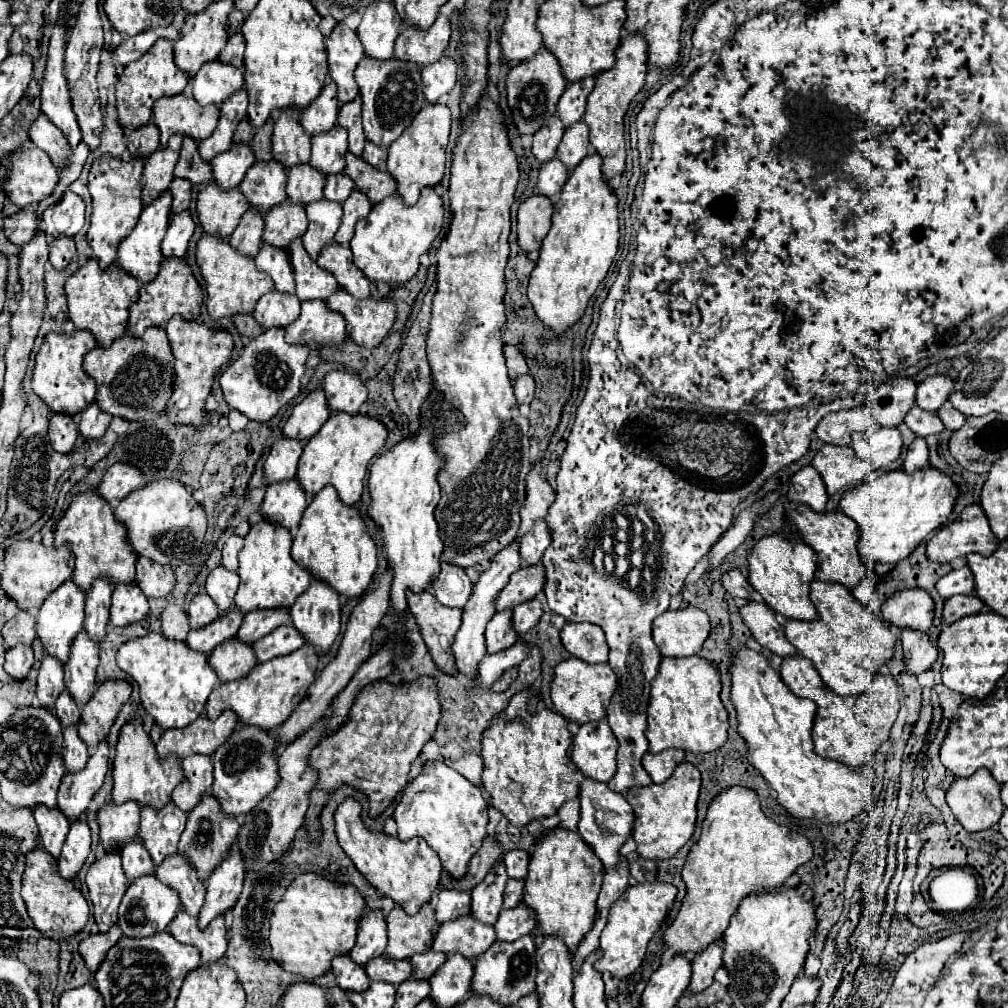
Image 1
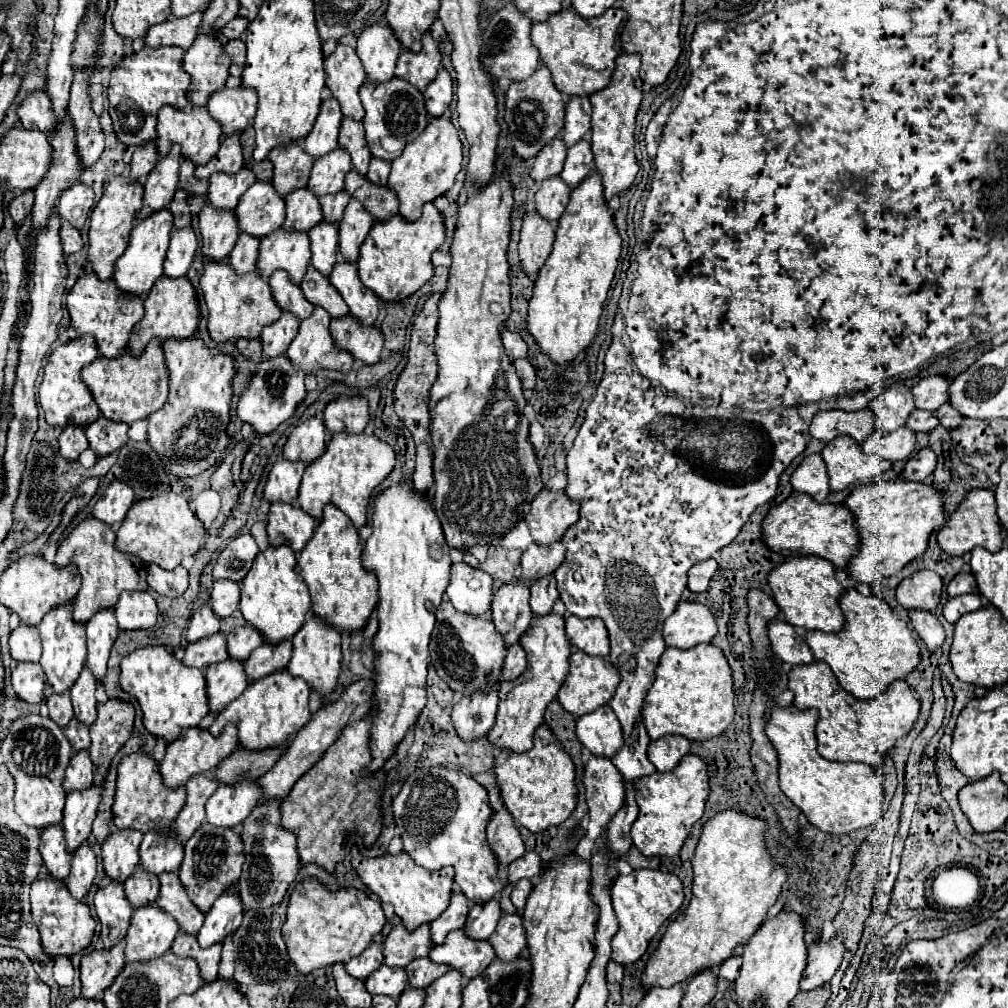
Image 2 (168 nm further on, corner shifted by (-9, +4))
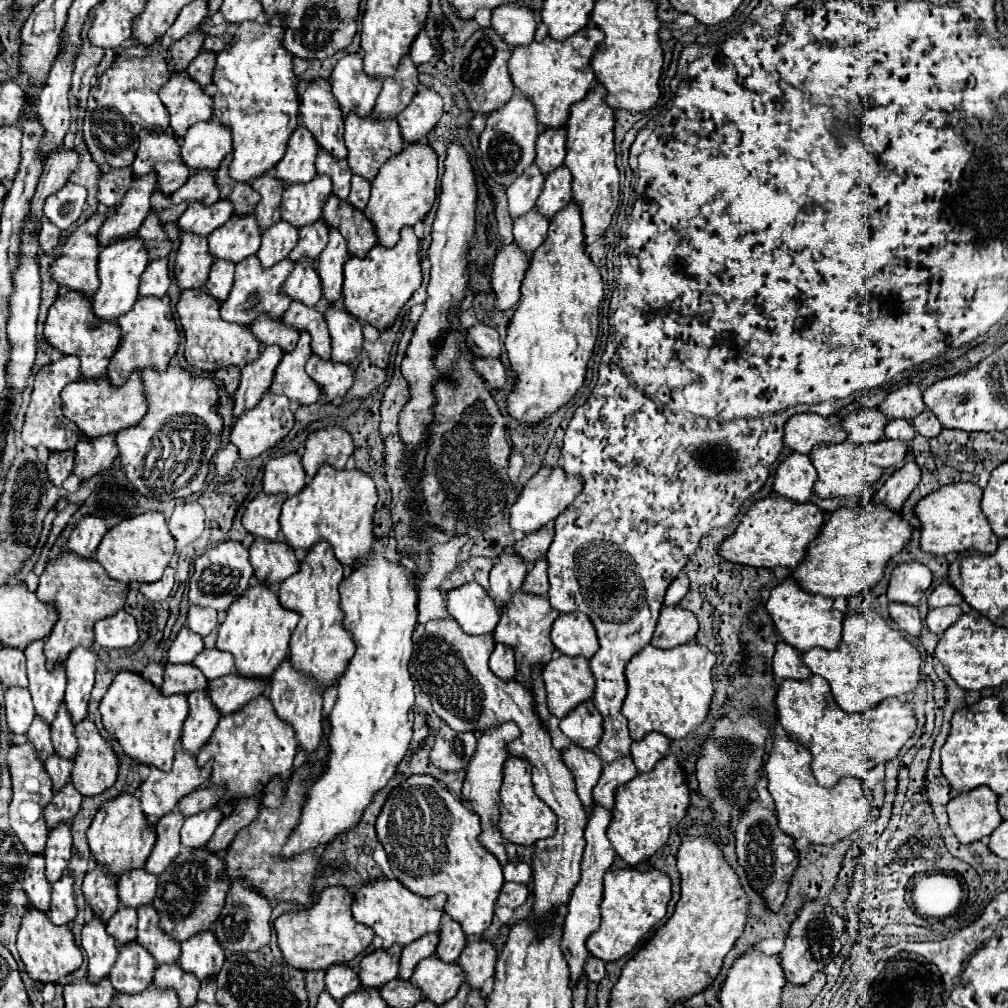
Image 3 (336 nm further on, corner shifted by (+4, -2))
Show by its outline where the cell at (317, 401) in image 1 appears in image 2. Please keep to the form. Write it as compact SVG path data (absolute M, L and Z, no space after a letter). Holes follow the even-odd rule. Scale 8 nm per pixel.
M311 417L299 425L287 439L283 457L289 461L313 463L325 451L325 427L321 417Z

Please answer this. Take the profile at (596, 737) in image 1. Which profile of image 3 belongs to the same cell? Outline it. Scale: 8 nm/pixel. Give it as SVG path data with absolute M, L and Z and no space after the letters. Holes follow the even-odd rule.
M584 701L560 721L560 729L574 745L594 751L602 737L602 717L592 701Z

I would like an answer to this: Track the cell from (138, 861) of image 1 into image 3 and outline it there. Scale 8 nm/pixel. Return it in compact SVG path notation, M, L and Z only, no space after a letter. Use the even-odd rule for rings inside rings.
M120 905L118 911L108 921L108 933L116 937L118 945L124 945L136 939L136 921L138 921L138 911L134 907Z

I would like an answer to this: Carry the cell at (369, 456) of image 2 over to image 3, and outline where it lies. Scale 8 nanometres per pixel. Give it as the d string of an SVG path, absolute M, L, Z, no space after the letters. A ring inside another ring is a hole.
M322 465L300 493L284 501L280 513L282 535L298 551L306 551L316 541L326 539L332 545L336 559L342 565L352 567L354 561L366 557L372 549L372 513L376 499L376 485L370 473L360 469L338 471L332 465Z

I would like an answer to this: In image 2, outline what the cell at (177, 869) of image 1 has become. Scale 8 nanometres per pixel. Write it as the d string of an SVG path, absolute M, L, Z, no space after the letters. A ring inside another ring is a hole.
M177 873L159 875L159 883L161 883L161 889L155 903L161 905L163 911L169 913L179 923L181 933L197 935L197 931L203 925L203 913L187 897L185 887L181 885Z

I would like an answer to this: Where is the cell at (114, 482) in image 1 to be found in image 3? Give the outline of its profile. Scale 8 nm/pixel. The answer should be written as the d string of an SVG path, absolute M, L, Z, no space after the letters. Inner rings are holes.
M94 513L84 515L84 519L74 527L66 549L74 551L82 557L92 557L106 531L108 531L108 527L102 517L98 517Z

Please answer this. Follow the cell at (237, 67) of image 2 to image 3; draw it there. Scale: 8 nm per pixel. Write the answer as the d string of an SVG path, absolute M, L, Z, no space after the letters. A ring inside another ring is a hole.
M202 51L186 69L186 73L196 81L200 83L208 93L214 91L214 83L212 83L212 73L214 73L214 67L216 67L216 57L218 53L216 51Z

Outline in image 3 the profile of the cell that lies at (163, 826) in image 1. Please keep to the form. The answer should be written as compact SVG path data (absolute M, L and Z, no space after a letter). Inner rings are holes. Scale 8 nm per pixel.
M144 867L142 869L128 869L118 879L120 903L132 905L138 909L140 905L146 905L154 899L156 885L158 885L158 877L154 873L148 873Z

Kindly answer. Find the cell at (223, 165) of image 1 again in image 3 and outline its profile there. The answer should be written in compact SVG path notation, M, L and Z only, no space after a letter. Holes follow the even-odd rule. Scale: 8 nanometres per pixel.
M218 199L214 205L204 205L200 201L192 201L188 209L178 219L178 227L182 231L194 231L198 235L210 235L216 227L224 225L232 215L232 203L226 199Z

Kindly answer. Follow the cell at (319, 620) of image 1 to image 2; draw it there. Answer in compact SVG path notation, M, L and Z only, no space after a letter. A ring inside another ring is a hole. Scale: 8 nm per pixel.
M319 617L307 619L305 627L301 627L301 631L293 637L293 655L287 671L293 677L305 679L309 689L315 691L319 697L327 697L335 691L341 671L341 635L333 627L321 623Z

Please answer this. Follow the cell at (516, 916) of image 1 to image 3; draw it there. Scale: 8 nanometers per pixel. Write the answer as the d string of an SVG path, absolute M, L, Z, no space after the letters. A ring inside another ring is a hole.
M486 939L470 941L462 955L458 957L458 963L464 967L466 983L470 983L474 989L480 989L488 977L494 975L494 965L500 951Z

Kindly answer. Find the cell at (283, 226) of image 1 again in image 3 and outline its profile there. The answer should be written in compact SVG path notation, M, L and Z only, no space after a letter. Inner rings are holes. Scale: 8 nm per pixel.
M256 255L246 257L244 261L240 261L236 265L236 275L234 275L234 287L228 295L228 299L222 303L220 307L220 315L224 321L230 323L240 323L240 325L252 325L252 321L260 315L260 313L270 313L274 319L282 317L284 311L290 305L290 297L282 291L284 281L288 279L288 273L294 269L292 259L284 259L278 261L272 267L262 267L262 263L258 261Z

